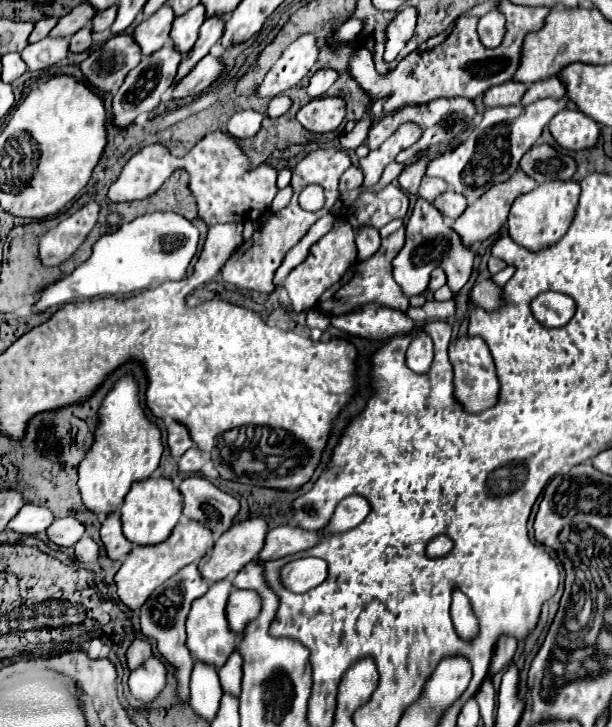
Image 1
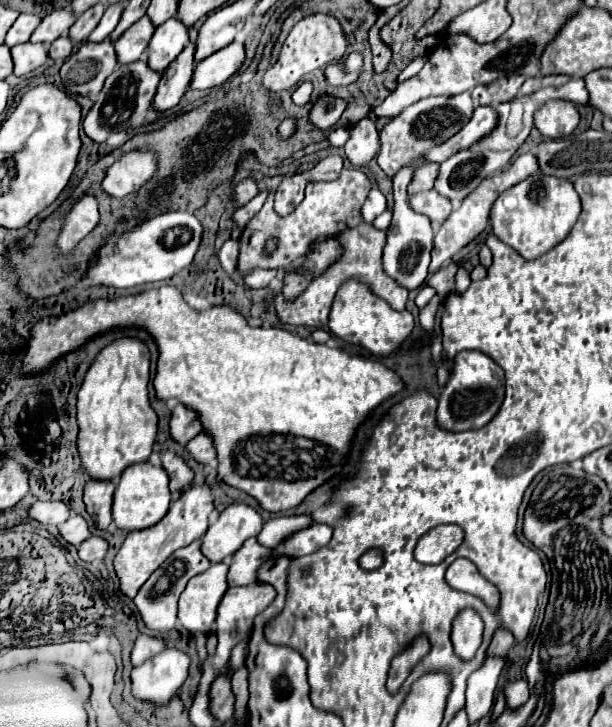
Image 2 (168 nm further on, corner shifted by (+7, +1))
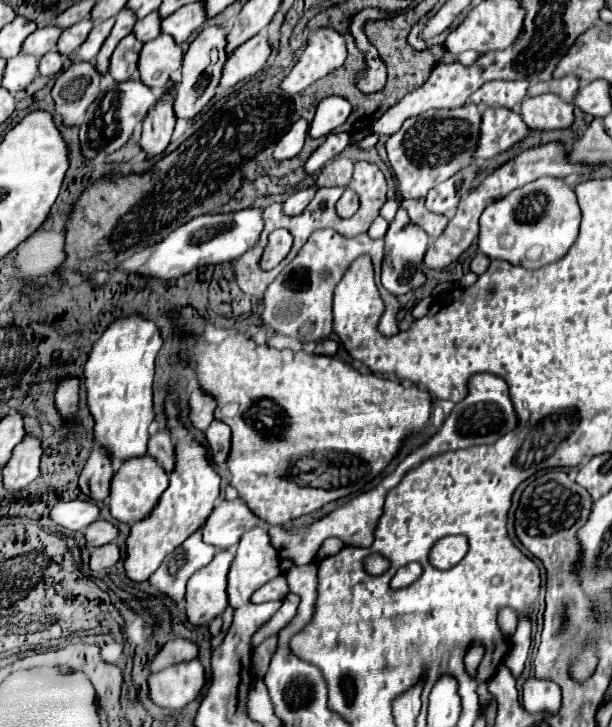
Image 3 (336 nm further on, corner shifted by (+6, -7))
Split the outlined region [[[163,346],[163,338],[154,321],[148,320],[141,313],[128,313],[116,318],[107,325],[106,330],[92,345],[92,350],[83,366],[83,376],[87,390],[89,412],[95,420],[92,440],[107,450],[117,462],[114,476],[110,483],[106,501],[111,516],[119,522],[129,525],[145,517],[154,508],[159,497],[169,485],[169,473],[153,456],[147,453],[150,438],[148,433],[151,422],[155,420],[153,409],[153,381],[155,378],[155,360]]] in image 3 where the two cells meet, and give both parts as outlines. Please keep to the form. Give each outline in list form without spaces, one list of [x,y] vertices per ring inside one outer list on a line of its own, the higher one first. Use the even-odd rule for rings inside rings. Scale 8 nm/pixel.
[[[128,313],[107,325],[102,336],[99,336],[92,345],[88,361],[83,366],[85,387],[88,392],[87,407],[95,420],[92,440],[107,450],[116,461],[124,461],[147,453],[150,438],[148,429],[155,420],[153,409],[155,360],[162,346],[163,338],[154,321],[146,319],[141,313]]]
[[[148,453],[118,461],[106,501],[111,516],[119,522],[134,524],[134,521],[145,517],[151,508],[154,508],[167,485],[169,485],[169,473],[166,473],[162,464]]]

